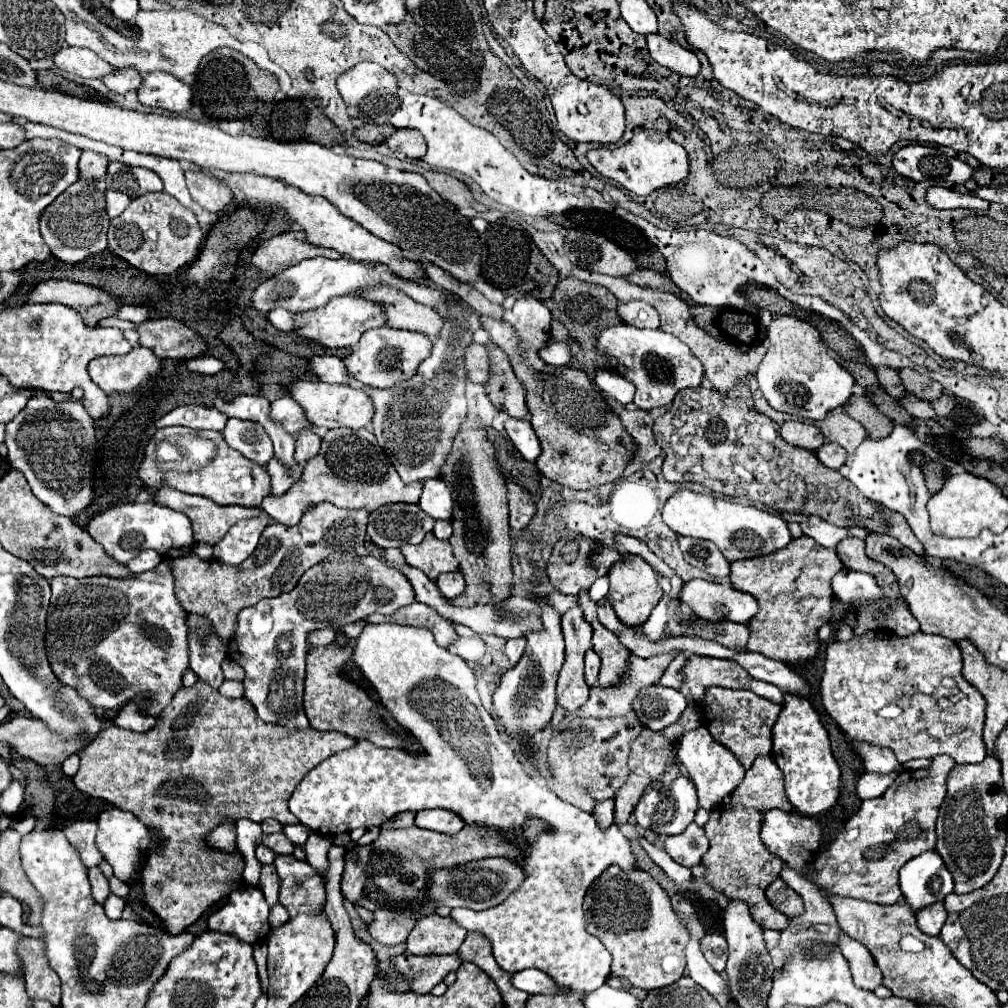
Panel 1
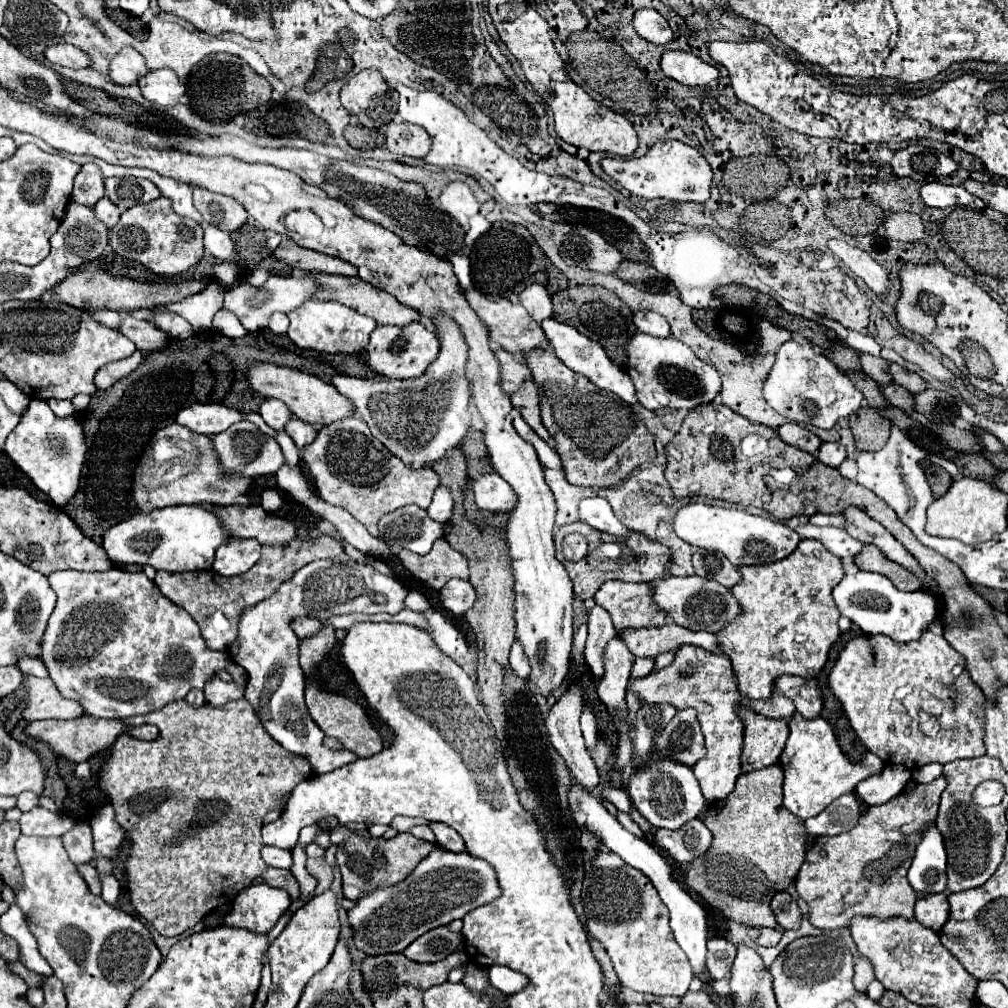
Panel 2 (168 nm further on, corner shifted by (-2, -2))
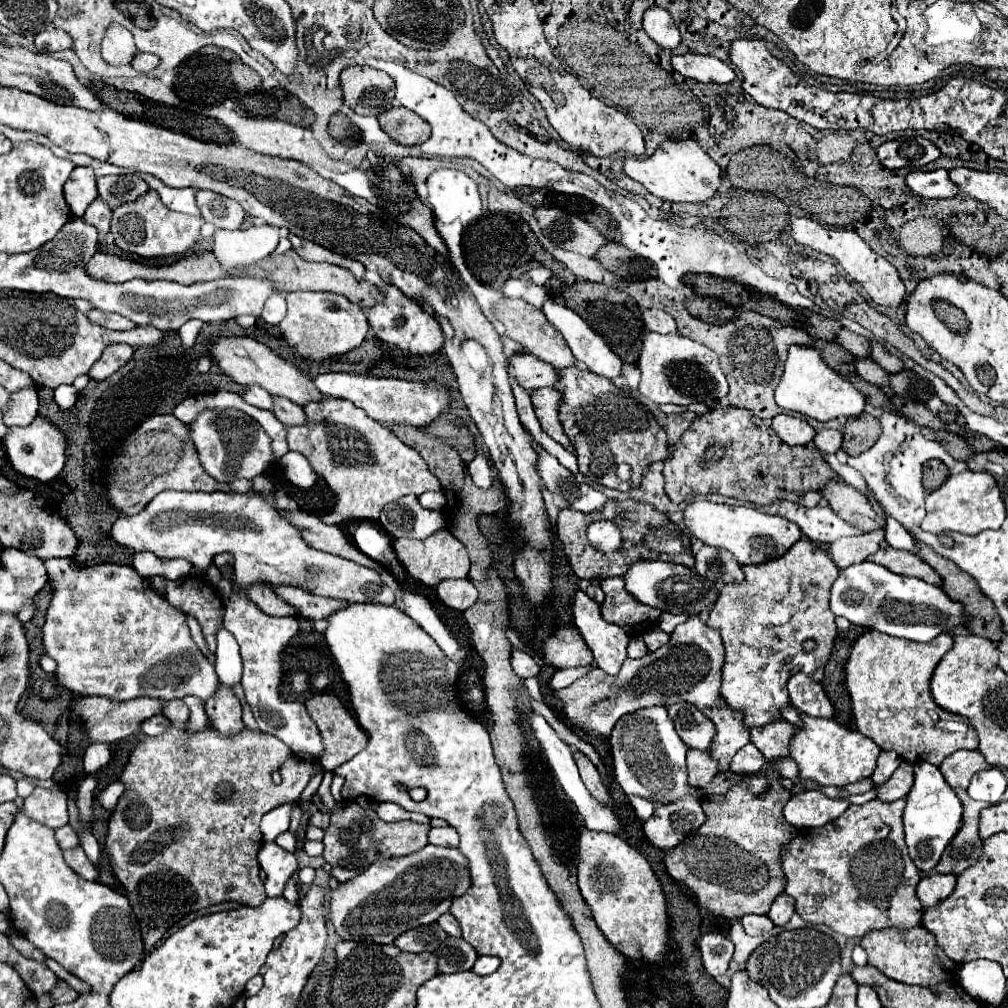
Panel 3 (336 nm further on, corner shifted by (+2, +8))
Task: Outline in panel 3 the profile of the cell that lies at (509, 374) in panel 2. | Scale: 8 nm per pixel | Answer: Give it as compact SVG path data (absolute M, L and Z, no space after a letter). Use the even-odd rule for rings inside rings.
M514 354L510 358L510 366L518 384L522 384L522 388L530 392L538 388L558 386L558 370L532 354Z

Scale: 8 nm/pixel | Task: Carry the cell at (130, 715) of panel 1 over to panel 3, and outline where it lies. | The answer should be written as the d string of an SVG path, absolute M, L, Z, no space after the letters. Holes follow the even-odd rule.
M158 714L158 716L152 716L150 720L146 720L146 722L142 724L142 732L148 734L148 736L160 736L160 734L166 732L168 726L170 726L170 720L168 720L166 716Z

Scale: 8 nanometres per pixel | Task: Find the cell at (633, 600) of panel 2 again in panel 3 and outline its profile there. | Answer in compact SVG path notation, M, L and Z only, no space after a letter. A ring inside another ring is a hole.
M610 578L600 582L606 598L602 602L602 618L610 624L620 626L630 638L640 636L646 628L656 628L660 614L656 608L650 608L634 600L622 584L622 578Z

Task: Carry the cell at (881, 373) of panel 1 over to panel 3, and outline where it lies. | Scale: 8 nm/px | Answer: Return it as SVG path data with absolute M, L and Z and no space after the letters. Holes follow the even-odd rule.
M840 328L836 342L840 342L852 356L870 356L870 340L850 332L848 328Z

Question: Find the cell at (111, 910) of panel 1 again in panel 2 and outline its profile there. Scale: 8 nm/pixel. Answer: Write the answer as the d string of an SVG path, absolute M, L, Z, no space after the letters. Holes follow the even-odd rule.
M100 874L100 880L102 880L102 900L108 902L110 906L118 908L118 896L120 896L118 880L110 874Z

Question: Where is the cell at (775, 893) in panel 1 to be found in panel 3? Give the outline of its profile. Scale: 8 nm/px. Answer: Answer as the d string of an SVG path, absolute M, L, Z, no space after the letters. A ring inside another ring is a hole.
M780 894L774 900L774 904L772 904L770 912L768 912L768 918L776 926L784 926L784 924L788 924L788 920L790 920L792 914L794 914L794 900L790 900L790 896L786 896L786 894Z

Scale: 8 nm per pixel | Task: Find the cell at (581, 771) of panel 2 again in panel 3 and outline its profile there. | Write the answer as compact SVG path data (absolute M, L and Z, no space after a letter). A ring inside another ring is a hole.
M574 750L574 760L576 760L578 768L580 768L580 776L582 776L582 782L586 784L588 792L590 792L602 806L610 806L610 804L612 804L610 794L608 794L606 786L602 784L596 766L594 766L584 754L580 754L578 750Z

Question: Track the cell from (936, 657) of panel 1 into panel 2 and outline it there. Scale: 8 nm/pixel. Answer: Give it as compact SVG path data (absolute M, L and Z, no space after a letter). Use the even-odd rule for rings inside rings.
M924 630L922 636L914 642L894 642L890 636L858 636L858 638L852 638L844 644L844 648L840 650L838 654L838 660L834 664L834 668L830 670L828 674L828 686L834 694L834 698L842 704L842 710L844 714L848 716L850 720L850 726L852 730L856 732L856 736L862 740L862 744L872 752L876 754L884 764L902 764L906 766L908 770L916 770L916 768L922 768L924 764L930 764L930 762L940 762L940 764L946 764L946 762L952 762L952 760L960 760L960 758L978 758L982 754L986 754L986 748L984 748L984 694L982 690L970 680L968 672L966 672L966 662L962 658L962 654L958 654L942 634L934 634L930 630Z

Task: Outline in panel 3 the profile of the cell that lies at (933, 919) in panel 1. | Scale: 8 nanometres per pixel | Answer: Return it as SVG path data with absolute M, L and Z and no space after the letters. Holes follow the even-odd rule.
M930 874L918 882L918 898L924 908L930 908L934 904L940 904L944 898L952 894L956 886L954 874Z

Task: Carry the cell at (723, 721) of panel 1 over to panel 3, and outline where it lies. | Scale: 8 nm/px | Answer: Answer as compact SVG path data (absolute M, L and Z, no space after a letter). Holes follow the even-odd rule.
M778 720L778 724L770 724L770 728L760 728L758 732L750 732L750 736L766 758L780 758L788 756L794 732L796 732L794 724Z

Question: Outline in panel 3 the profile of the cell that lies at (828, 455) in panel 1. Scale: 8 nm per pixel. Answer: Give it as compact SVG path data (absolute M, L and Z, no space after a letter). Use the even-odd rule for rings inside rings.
M822 430L814 436L814 444L820 452L838 452L842 446L842 432L840 430Z

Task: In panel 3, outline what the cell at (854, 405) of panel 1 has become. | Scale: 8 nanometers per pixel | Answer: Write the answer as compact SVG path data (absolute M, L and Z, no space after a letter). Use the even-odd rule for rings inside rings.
M862 414L862 416L854 416L846 422L844 428L844 444L842 450L848 456L858 456L862 452L866 452L882 434L880 428L880 420L870 416L870 414Z

